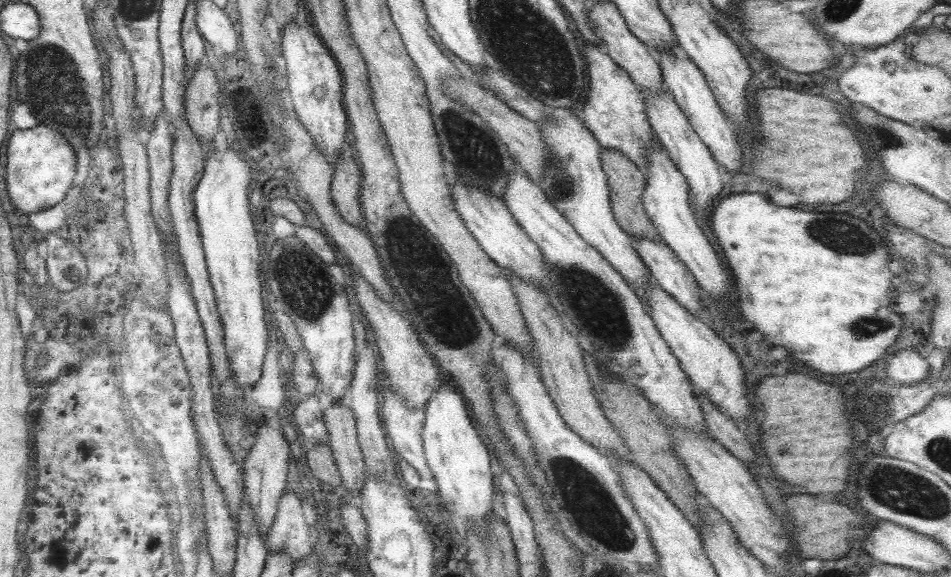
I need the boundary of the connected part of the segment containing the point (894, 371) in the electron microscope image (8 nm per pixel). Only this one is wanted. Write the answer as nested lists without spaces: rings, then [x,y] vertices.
[[[899,350],[887,360],[887,380],[893,386],[909,386],[927,376],[927,362],[913,350]]]

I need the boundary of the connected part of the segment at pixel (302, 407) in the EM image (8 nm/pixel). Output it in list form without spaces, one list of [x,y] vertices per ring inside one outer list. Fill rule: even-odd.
[[[314,395],[305,398],[297,404],[293,414],[293,424],[301,436],[310,445],[324,444],[326,442],[327,431],[322,419],[322,411],[319,409],[319,402]]]

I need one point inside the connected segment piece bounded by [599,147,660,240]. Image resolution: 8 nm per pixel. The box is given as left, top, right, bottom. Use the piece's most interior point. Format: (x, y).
(625, 181)

